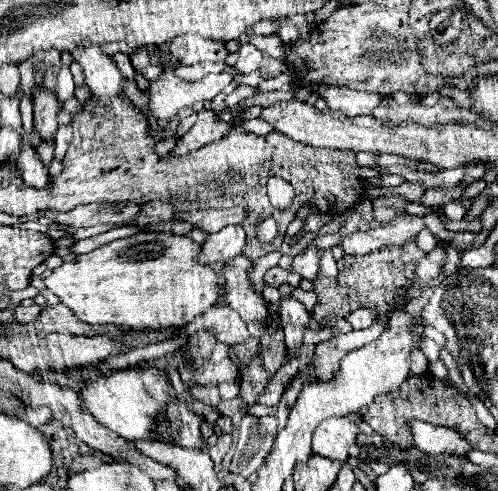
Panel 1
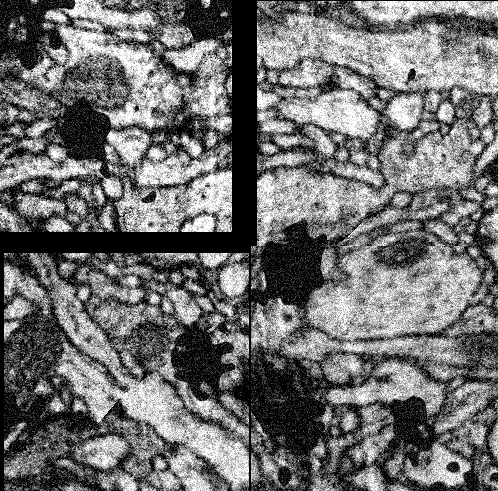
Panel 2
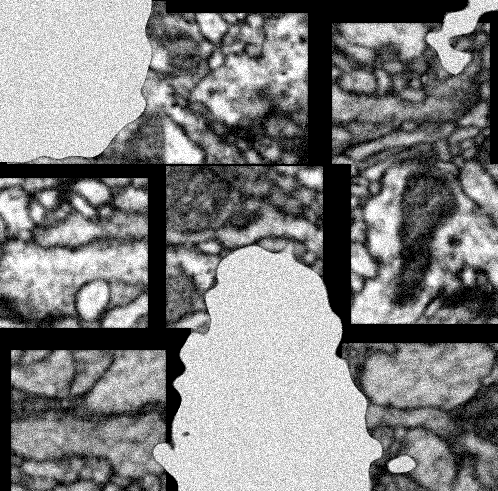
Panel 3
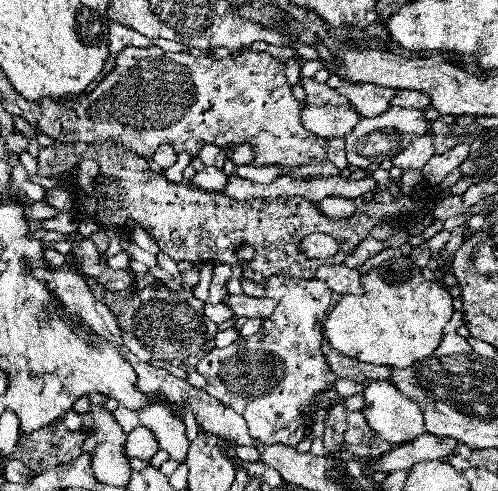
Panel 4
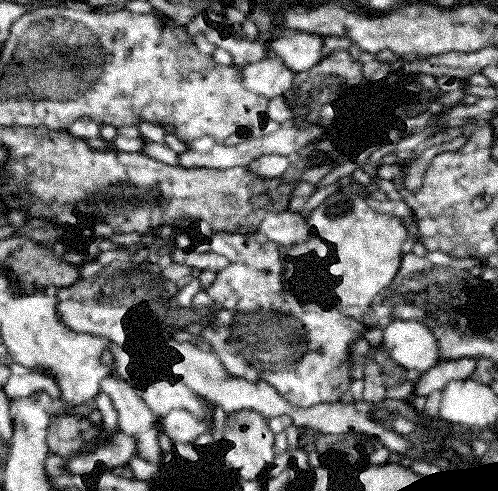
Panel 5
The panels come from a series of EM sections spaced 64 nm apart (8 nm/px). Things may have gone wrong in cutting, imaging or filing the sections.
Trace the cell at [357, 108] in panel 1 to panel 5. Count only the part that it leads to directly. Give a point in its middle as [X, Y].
[84, 129]

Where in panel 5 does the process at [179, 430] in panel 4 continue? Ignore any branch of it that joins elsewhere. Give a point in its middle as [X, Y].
[165, 392]

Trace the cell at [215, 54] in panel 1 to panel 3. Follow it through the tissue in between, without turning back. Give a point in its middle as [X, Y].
[66, 472]

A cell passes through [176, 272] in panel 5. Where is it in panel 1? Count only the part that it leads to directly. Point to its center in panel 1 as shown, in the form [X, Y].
[307, 263]

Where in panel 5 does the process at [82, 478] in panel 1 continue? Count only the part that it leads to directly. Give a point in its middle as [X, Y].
[465, 401]

